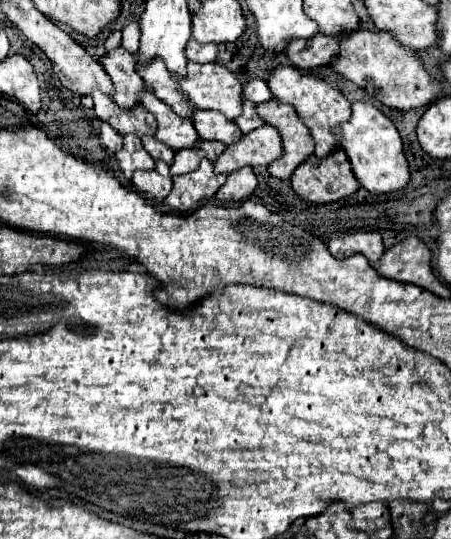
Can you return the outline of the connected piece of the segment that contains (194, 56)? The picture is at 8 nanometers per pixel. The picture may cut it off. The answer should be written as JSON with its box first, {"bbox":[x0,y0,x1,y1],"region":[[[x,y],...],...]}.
{"bbox":[185,38,217,64],"region":[[[191,38],[187,42],[185,54],[189,60],[199,62],[199,64],[207,64],[207,62],[215,62],[217,56],[217,44],[199,44],[195,38]]]}

